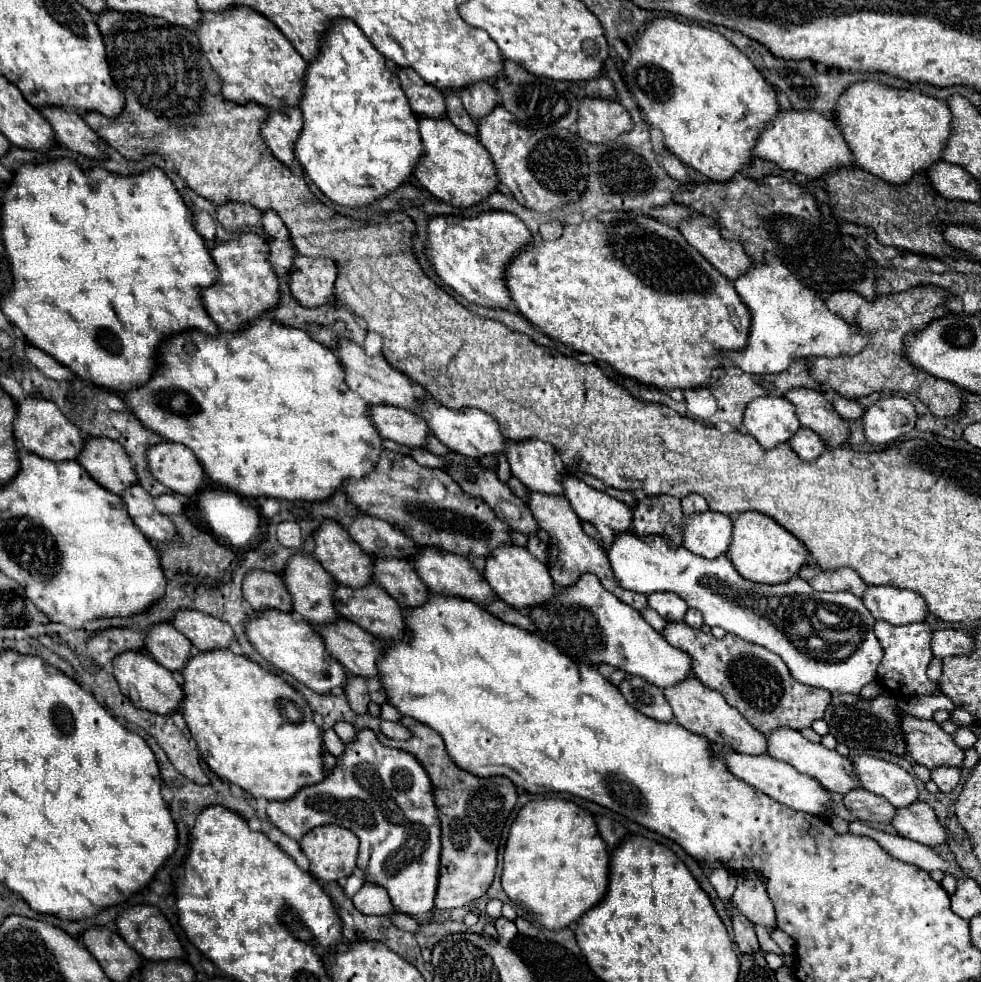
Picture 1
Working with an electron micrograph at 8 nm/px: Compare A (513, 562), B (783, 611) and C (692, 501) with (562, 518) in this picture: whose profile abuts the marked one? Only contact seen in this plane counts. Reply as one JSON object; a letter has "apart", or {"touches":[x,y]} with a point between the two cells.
{"A":{"touches":[551,576]},"B":{"touches":[615,578]},"C":"apart"}

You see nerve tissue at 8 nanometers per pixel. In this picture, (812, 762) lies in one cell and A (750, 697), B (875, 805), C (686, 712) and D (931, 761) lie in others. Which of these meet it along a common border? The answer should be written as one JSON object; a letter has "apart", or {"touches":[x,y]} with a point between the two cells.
{"A":{"touches":[784,726]},"B":{"touches":[851,789]},"C":{"touches":[766,743]},"D":"apart"}

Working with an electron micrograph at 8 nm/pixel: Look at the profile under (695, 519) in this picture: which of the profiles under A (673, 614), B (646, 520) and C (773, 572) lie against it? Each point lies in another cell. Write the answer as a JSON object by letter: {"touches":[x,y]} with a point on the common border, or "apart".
{"A":"apart","B":{"touches":[677,529]},"C":{"touches":[730,537]}}

